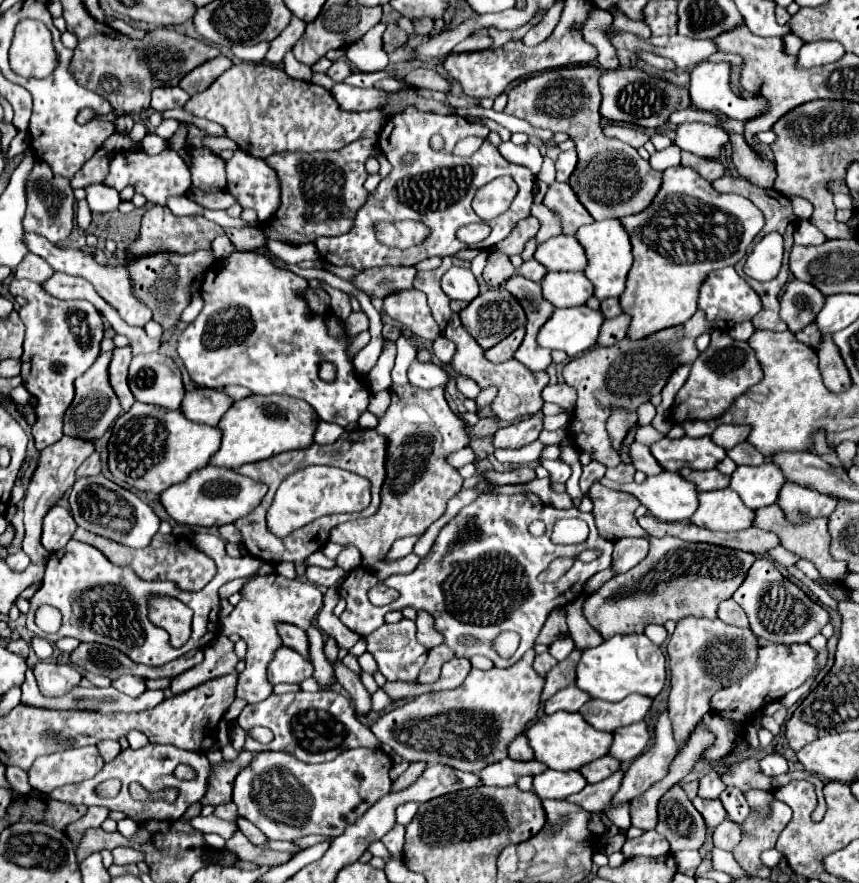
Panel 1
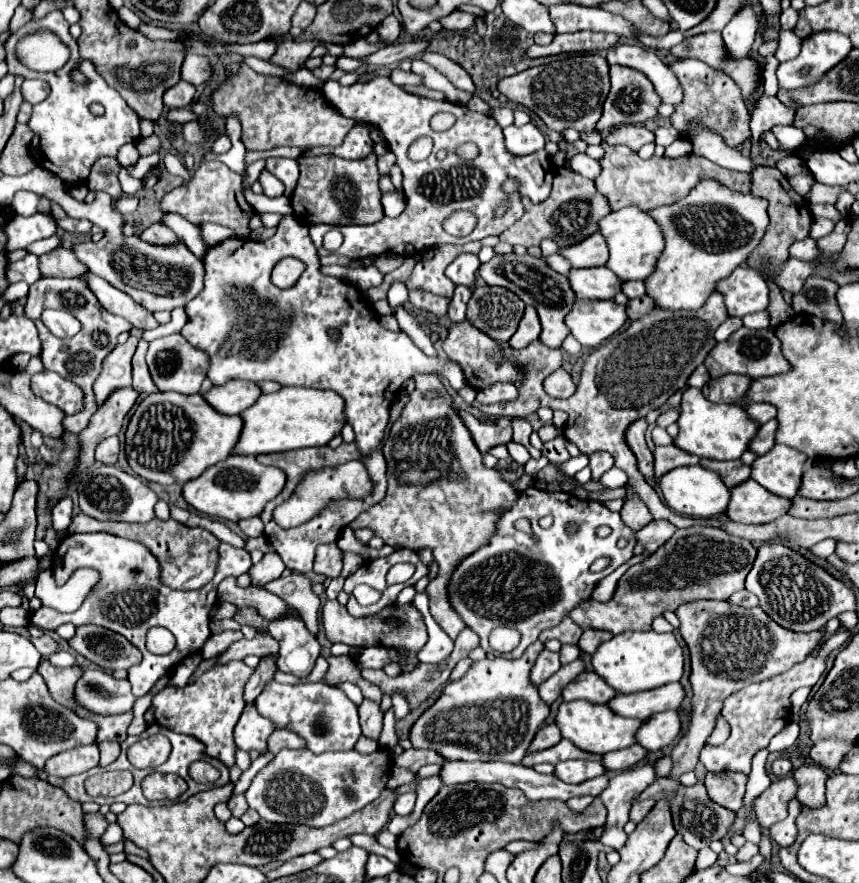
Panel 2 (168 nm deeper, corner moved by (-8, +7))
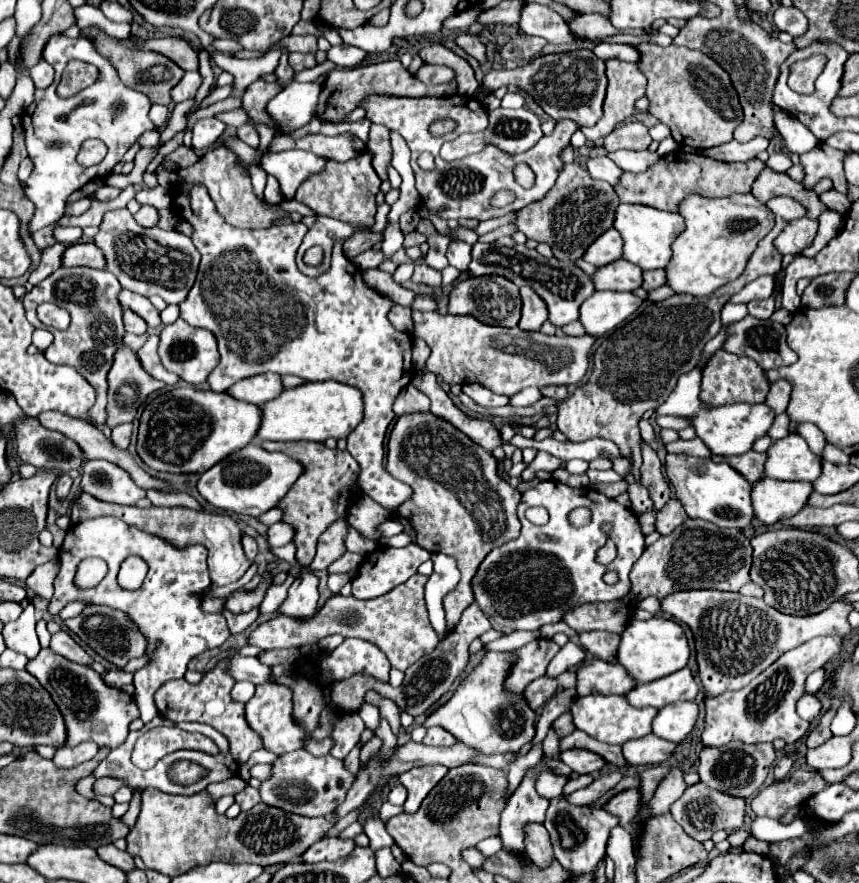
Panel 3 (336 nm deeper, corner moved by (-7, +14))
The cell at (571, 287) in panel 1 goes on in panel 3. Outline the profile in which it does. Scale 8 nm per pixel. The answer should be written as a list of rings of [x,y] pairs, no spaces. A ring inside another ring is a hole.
[[[619,258],[597,268],[591,280],[595,290],[635,290],[641,286],[641,268]]]

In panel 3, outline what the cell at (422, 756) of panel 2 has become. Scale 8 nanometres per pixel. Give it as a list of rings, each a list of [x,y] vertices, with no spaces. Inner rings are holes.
[[[429,728],[423,740],[427,746],[453,746],[457,740],[443,728]]]

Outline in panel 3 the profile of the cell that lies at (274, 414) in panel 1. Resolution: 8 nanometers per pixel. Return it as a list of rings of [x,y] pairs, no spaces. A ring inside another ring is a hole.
[[[305,382],[295,388],[285,388],[277,398],[261,406],[261,426],[257,440],[313,440],[325,442],[327,438],[347,436],[363,416],[361,392],[341,382]]]

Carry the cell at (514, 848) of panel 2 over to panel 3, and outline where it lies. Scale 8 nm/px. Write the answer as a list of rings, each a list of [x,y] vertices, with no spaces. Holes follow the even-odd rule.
[[[494,836],[494,837],[489,837],[481,842],[479,842],[475,846],[484,856],[491,856],[501,850],[503,848],[502,841],[500,837]]]

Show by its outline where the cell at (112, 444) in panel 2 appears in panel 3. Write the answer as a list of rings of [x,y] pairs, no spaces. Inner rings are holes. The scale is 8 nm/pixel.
[[[121,424],[121,426],[115,426],[113,428],[113,434],[111,434],[111,442],[117,446],[117,448],[127,448],[129,446],[129,438],[131,438],[131,424]]]

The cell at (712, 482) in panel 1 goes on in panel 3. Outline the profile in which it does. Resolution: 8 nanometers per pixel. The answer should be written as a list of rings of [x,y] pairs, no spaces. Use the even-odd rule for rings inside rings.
[[[751,450],[751,452],[745,452],[741,456],[711,456],[711,460],[715,460],[715,462],[727,462],[741,476],[745,476],[747,482],[753,484],[755,480],[763,478],[763,464],[765,464],[767,456]]]

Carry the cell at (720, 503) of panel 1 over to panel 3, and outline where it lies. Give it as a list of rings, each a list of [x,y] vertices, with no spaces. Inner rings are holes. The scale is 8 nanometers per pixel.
[[[761,478],[751,488],[751,506],[761,524],[775,524],[781,518],[791,518],[805,506],[811,494],[809,482],[781,482]]]

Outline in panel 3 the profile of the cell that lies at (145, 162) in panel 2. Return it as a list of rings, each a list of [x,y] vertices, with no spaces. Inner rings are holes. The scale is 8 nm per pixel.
[[[184,145],[177,148],[175,151],[165,157],[165,160],[169,160],[177,163],[181,168],[186,168],[195,164],[199,157],[195,154],[192,148],[187,148]]]

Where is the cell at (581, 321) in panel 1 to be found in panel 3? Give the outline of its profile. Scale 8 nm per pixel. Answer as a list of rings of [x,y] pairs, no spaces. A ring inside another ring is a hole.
[[[595,292],[579,308],[579,322],[589,336],[603,336],[629,318],[643,300],[631,292]]]

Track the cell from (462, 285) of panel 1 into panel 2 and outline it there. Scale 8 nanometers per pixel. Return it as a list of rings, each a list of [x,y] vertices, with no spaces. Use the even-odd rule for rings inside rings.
[[[464,253],[458,255],[448,267],[446,267],[446,275],[452,283],[460,283],[460,285],[472,285],[478,273],[480,261],[476,255],[472,253]]]

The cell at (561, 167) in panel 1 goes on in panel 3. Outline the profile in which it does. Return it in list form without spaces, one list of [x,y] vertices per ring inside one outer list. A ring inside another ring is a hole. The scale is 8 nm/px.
[[[595,156],[595,158],[587,158],[585,162],[587,172],[595,178],[595,180],[605,180],[611,186],[617,184],[617,178],[621,176],[621,168],[615,166],[607,156]]]

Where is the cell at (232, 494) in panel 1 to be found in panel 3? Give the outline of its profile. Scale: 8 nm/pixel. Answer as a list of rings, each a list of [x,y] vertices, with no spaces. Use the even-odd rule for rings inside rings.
[[[251,442],[203,472],[197,480],[197,490],[215,508],[245,516],[259,516],[277,506],[301,472],[303,466],[297,460],[281,452],[267,452],[259,444]]]

